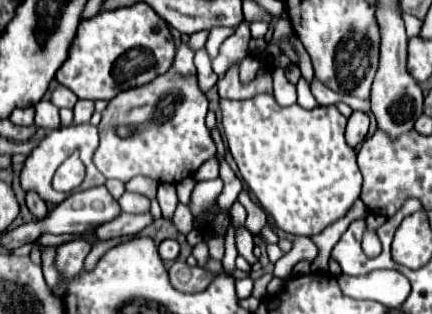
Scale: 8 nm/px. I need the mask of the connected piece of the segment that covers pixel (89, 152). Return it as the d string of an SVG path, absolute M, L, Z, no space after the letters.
M89 123L71 125L71 127L59 127L59 129L55 129L55 131L47 131L47 135L43 137L43 141L29 153L29 157L27 157L27 161L25 161L25 167L23 167L23 171L21 171L21 187L23 187L25 191L29 191L29 189L37 191L47 203L53 203L53 205L55 205L55 203L61 203L69 193L59 193L59 191L55 191L53 185L51 185L51 179L53 179L57 167L59 167L67 157L71 157L73 153L79 153L81 161L83 161L85 167L87 167L87 175L85 175L83 183L79 185L79 191L85 191L85 189L103 185L103 183L105 183L105 177L103 177L103 175L95 169L95 165L91 163L91 157L93 157L95 149L97 149L97 143L99 143L99 131L97 131L97 127L93 127L93 125L89 125Z

